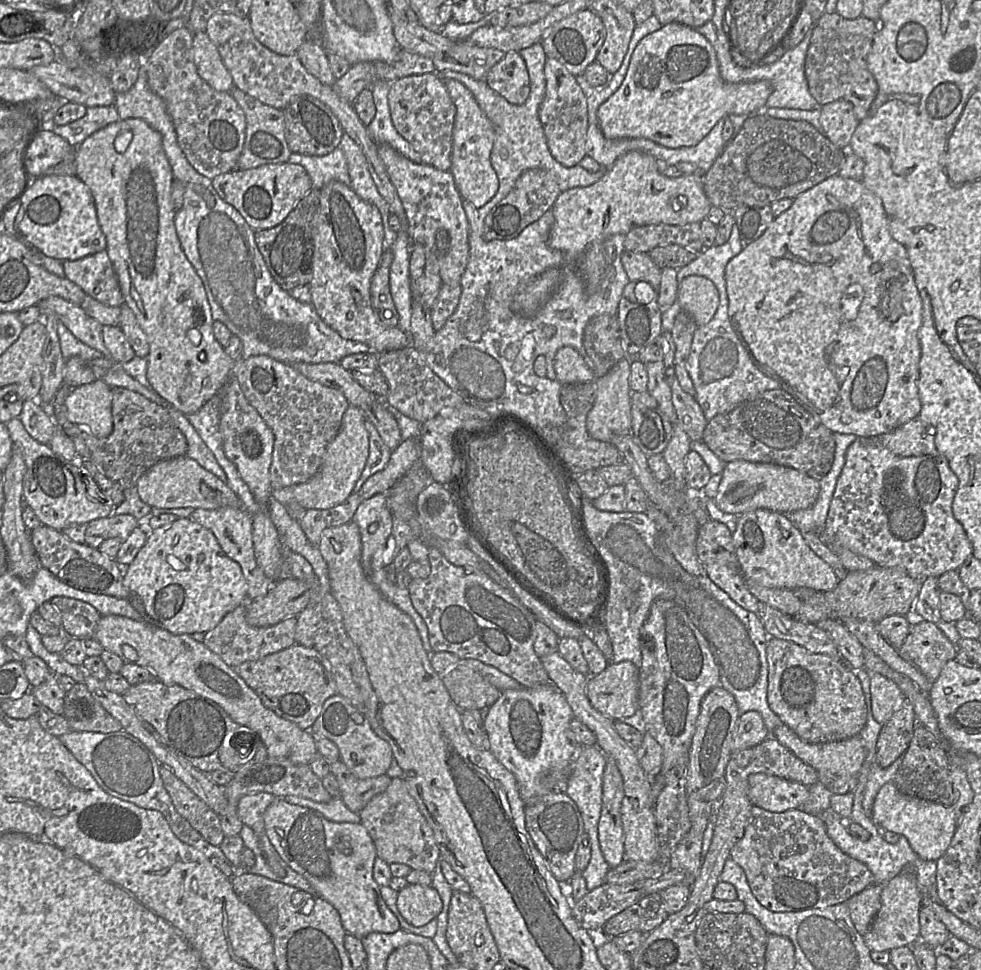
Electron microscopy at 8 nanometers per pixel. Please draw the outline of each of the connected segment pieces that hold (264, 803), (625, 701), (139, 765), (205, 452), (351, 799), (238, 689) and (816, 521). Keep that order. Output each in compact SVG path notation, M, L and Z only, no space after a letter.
M267 792L251 793L241 797L237 806L241 822L251 827L256 833L264 833L265 811L276 798L275 795Z
M630 661L609 663L602 672L589 677L586 695L591 705L608 718L632 716L639 708L639 668Z
M124 730L112 733L70 731L58 737L73 756L87 768L98 785L109 795L131 802L144 809L159 811L174 835L182 842L202 852L208 859L226 858L219 846L209 844L175 809L164 788L159 762L136 737Z
M168 408L168 413L177 428L184 434L187 441L186 457L195 460L200 466L226 483L226 475L217 463L214 455L198 435L186 415L174 408Z
M341 759L331 764L330 770L339 783L343 802L356 813L359 813L374 796L384 792L392 780L386 774L359 779Z
M109 615L100 617L92 637L104 650L116 654L124 663L145 667L162 683L179 685L217 703L236 724L250 728L259 735L266 747L267 756L305 765L310 764L318 754L316 738L310 730L299 728L265 707L256 692L232 667L191 635L175 635L146 621Z
M834 461L830 471L819 480L820 492L814 504L807 509L787 515L802 534L813 532L820 536L828 515L839 471L841 473L842 468L841 466L839 468L839 463Z

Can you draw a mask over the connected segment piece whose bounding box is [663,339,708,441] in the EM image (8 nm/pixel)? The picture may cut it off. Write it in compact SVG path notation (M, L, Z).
M670 339L669 351L665 354L663 362L666 367L666 380L671 387L672 403L677 416L677 423L691 441L702 441L708 421L695 398L682 390L673 369L674 353L675 345Z

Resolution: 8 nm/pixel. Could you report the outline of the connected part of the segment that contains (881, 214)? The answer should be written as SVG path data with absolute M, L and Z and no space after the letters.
M834 175L812 187L811 189L800 194L794 199L791 207L776 217L768 226L764 233L735 257L733 257L726 265L725 280L727 295L729 300L728 315L733 329L735 330L741 344L747 351L749 357L754 364L766 376L772 378L779 383L779 389L785 391L793 397L802 407L814 415L825 427L833 433L853 434L857 437L874 437L893 431L894 429L904 425L911 419L917 418L921 410L921 401L918 392L919 378L919 362L921 358L921 345L918 337L919 329L922 324L923 304L919 291L916 287L913 270L906 252L905 247L897 242L891 235L889 222L882 202L878 196L870 191L861 181L843 178L840 175Z

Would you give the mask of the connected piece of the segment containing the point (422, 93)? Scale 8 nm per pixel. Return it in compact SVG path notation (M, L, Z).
M432 72L395 80L390 85L388 103L395 129L419 154L421 163L450 171L456 107L443 79Z

